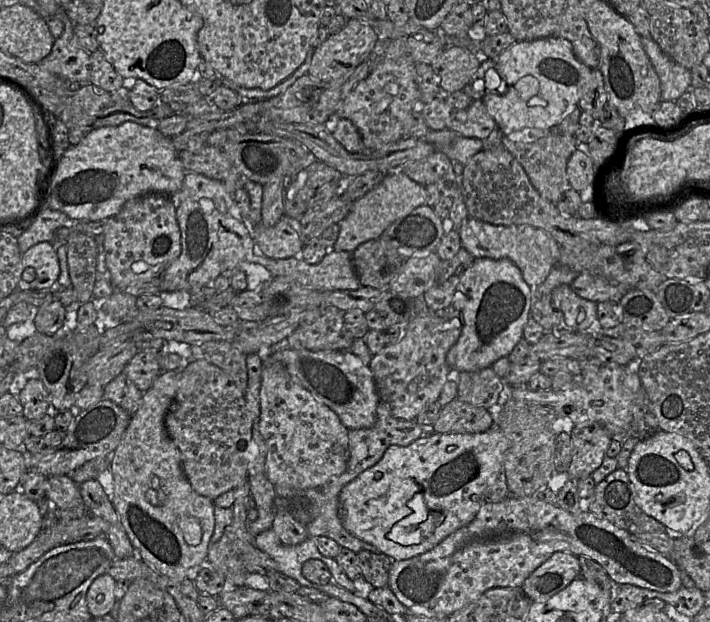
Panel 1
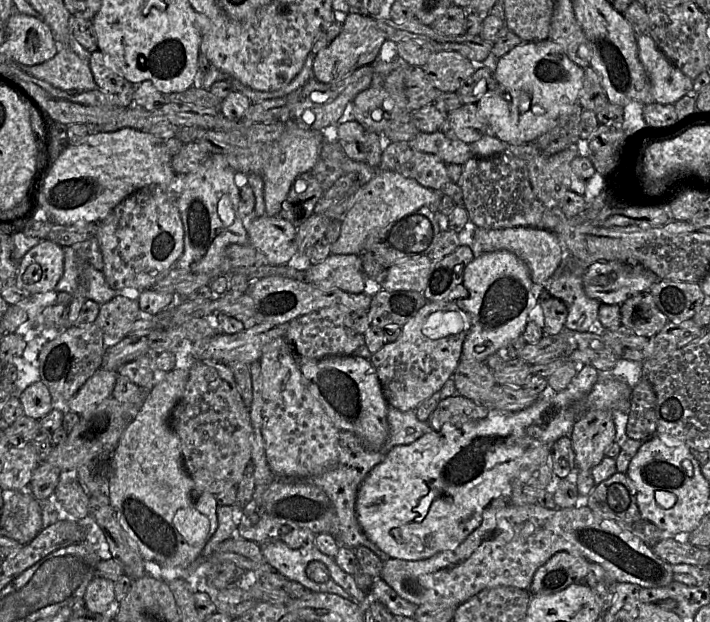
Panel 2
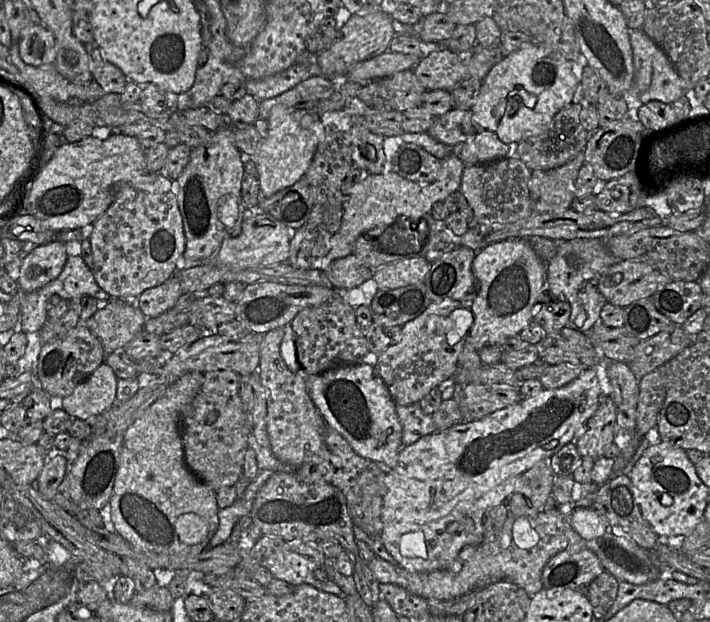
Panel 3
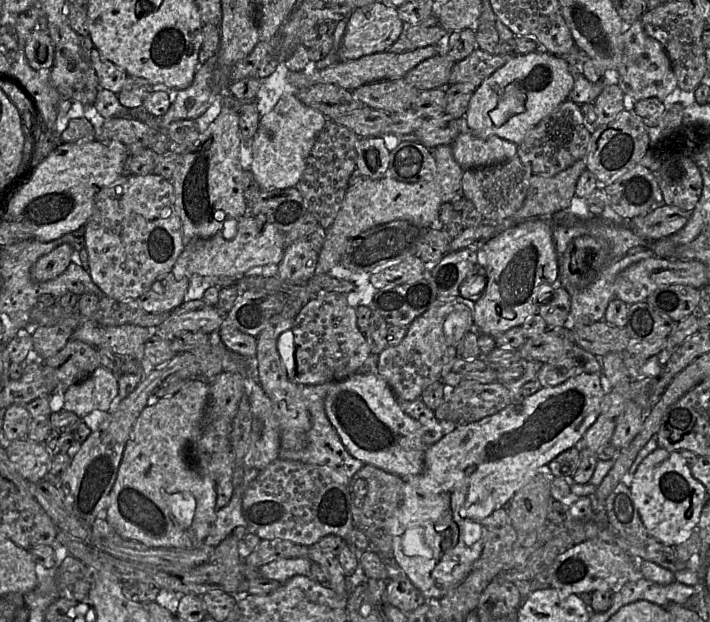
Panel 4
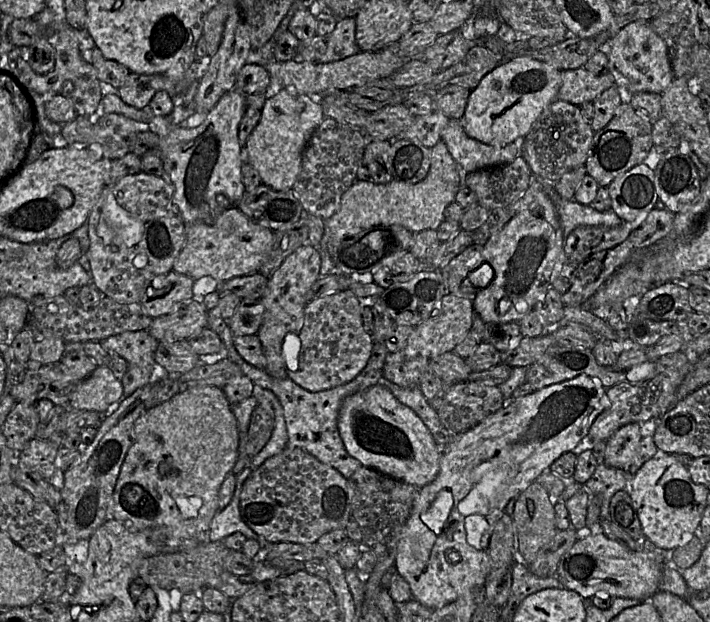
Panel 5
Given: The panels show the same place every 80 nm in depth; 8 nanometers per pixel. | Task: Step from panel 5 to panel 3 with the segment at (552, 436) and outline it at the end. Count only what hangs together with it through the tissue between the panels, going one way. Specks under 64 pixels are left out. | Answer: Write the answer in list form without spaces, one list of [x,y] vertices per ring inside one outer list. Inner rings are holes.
[[[585,368],[577,378],[570,383],[555,389],[542,389],[538,394],[521,398],[506,408],[498,410],[481,419],[471,422],[463,422],[450,428],[437,430],[433,434],[423,436],[415,443],[403,446],[398,454],[396,465],[391,468],[385,476],[386,493],[383,499],[381,513],[381,530],[379,539],[389,554],[402,568],[416,573],[428,573],[450,567],[458,556],[459,551],[466,545],[479,543],[484,537],[484,524],[490,510],[500,505],[513,492],[517,478],[530,469],[535,463],[550,457],[569,442],[574,442],[584,428],[588,419],[595,413],[599,405],[602,393],[598,384],[594,368]]]

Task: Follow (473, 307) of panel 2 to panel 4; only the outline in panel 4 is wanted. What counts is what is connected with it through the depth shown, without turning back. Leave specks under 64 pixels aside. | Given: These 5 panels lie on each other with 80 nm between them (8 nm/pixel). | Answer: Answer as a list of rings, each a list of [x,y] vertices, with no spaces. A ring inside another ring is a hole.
[[[550,218],[520,222],[488,241],[478,254],[478,264],[486,277],[482,293],[471,296],[474,302],[473,323],[477,332],[495,337],[514,326],[521,326],[537,313],[543,291],[558,282],[558,256],[553,241]]]

